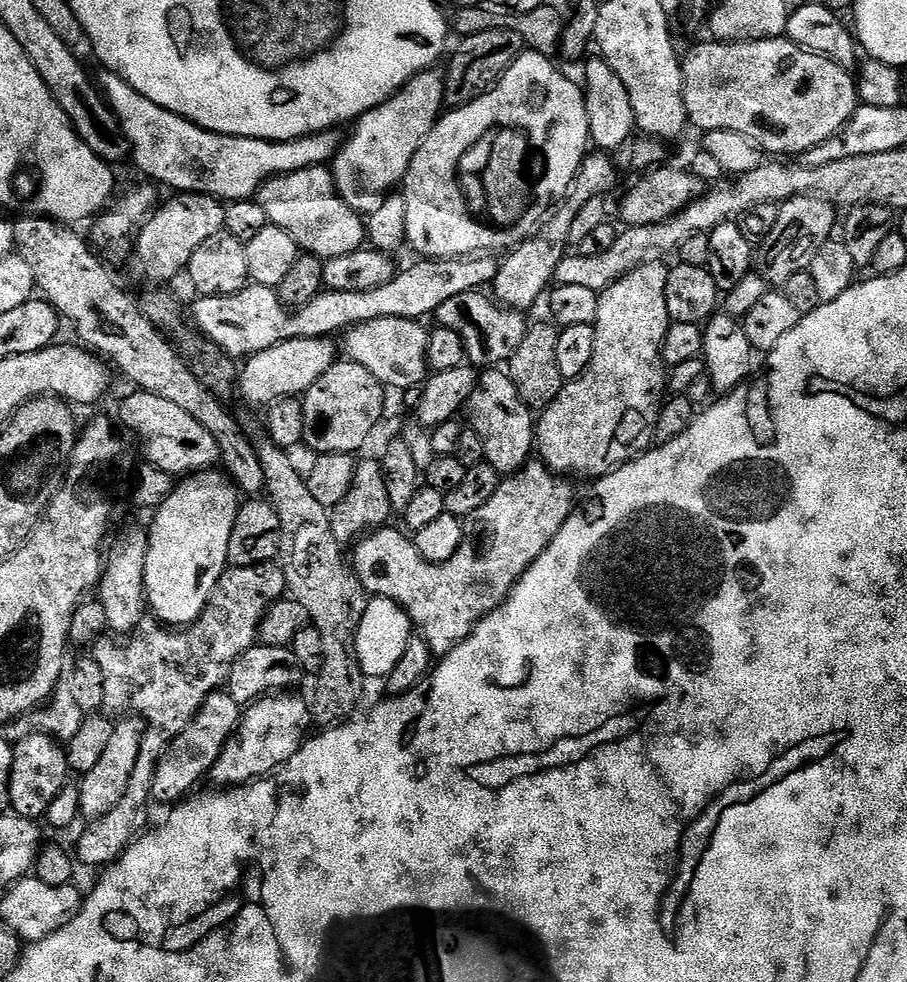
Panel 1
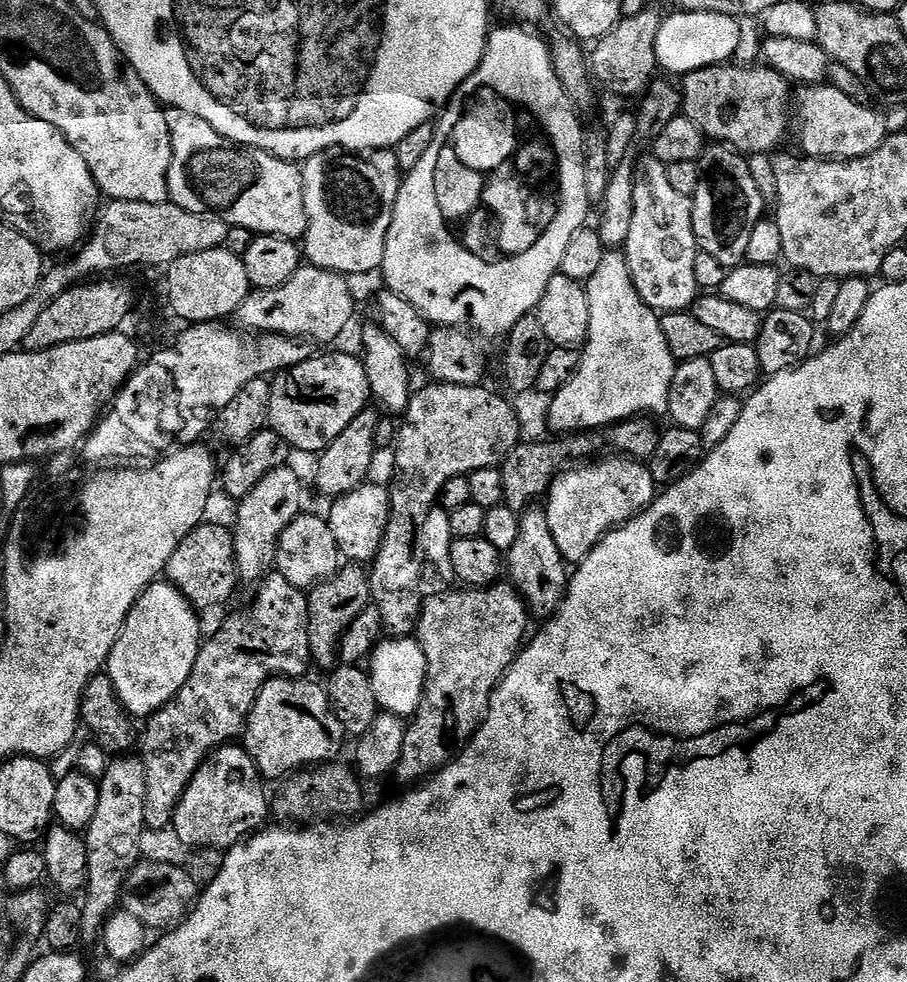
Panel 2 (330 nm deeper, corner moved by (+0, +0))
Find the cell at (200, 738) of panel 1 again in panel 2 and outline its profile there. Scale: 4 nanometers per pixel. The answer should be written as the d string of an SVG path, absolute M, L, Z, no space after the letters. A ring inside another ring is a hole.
M239 743L215 748L198 766L172 815L170 828L187 848L227 850L256 835L269 823L270 796L264 793L265 777L260 775L250 754Z

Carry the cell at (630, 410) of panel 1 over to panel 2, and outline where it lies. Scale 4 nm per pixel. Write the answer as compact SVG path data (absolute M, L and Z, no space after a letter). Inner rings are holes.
M612 454L607 458L597 459L595 462L584 462L579 466L573 466L561 472L548 488L546 511L550 530L554 533L554 543L558 545L558 550L569 565L579 565L580 561L586 559L594 550L594 546L598 546L603 536L643 512L645 508L652 505L657 495L658 486L650 474L647 463L639 460Z

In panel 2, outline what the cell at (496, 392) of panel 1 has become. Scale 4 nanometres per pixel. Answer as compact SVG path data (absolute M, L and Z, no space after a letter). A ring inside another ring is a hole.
M533 506L520 513L518 542L506 553L506 576L528 606L529 613L540 622L547 622L559 610L568 593L570 568L554 543L548 513L543 507Z

